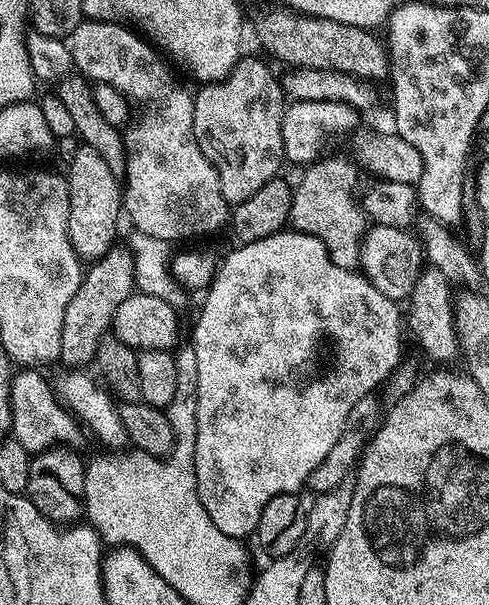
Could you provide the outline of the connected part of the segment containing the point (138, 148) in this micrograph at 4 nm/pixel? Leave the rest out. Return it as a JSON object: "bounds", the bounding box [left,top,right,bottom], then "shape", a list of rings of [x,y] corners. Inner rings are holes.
{"bounds":[65,19,229,243],"shape":[[[84,19],[77,31],[70,33],[65,40],[71,52],[71,64],[82,76],[92,82],[100,81],[117,87],[134,102],[148,101],[149,104],[155,105],[155,113],[147,114],[140,121],[138,118],[123,133],[125,184],[121,189],[121,209],[126,220],[128,217],[138,232],[153,235],[153,239],[168,243],[187,241],[190,237],[203,237],[206,233],[217,232],[222,225],[224,228],[229,221],[229,206],[221,191],[217,171],[211,166],[209,159],[205,159],[193,135],[195,103],[192,94],[187,94],[175,82],[174,75],[167,70],[168,62],[138,32],[132,31],[123,23]]]}

